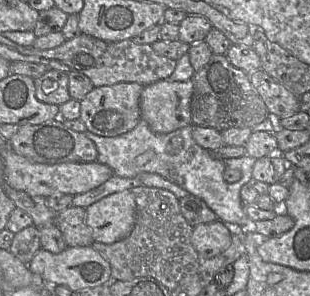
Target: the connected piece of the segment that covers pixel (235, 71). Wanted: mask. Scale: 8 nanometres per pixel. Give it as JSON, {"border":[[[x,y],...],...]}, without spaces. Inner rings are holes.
{"border":[[[213,54],[209,62],[195,72],[191,81],[192,126],[210,127],[218,131],[229,128],[251,128],[269,117],[270,112],[252,86],[249,73],[233,66],[225,55]]]}

